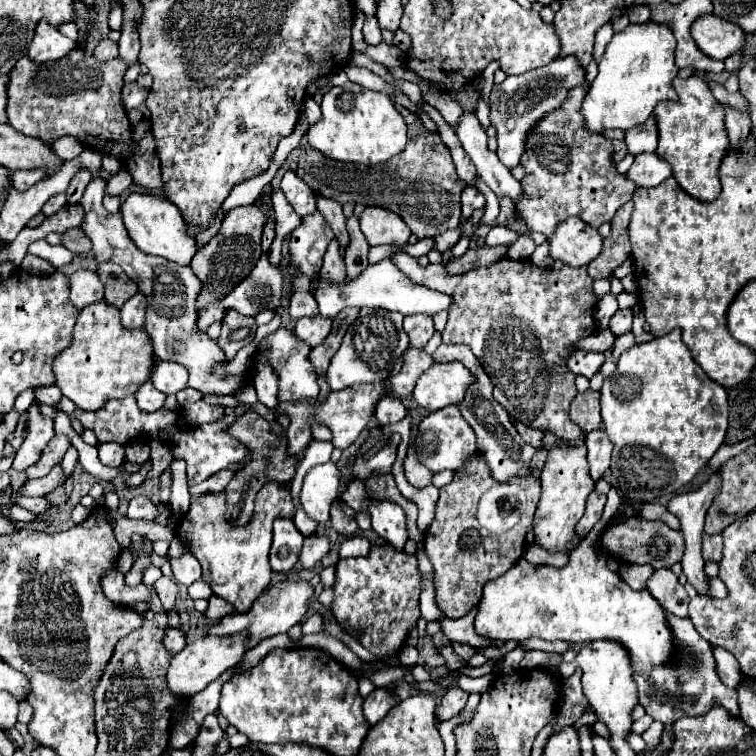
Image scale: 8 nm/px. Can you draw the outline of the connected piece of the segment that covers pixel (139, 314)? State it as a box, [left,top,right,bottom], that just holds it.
[121,293,145,329]

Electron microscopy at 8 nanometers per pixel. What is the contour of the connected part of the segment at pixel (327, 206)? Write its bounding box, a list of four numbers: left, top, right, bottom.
[317,197,349,249]

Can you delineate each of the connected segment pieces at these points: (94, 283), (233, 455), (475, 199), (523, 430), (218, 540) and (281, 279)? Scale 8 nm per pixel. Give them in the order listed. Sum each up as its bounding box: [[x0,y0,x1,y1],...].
[[71,269,103,309],[39,396,249,485],[461,185,485,219],[515,423,543,449],[177,483,293,613],[199,251,285,331]]

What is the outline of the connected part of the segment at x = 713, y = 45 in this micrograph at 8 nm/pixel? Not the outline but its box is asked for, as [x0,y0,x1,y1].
[691,13,743,61]

